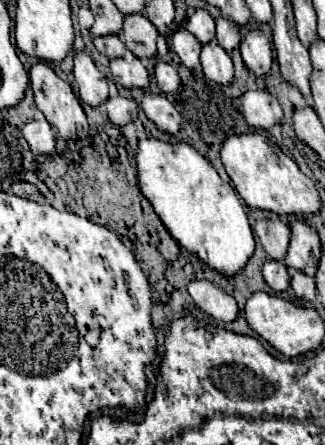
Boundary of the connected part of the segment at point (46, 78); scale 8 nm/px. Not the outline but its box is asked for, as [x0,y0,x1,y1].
[30,62,88,140]

